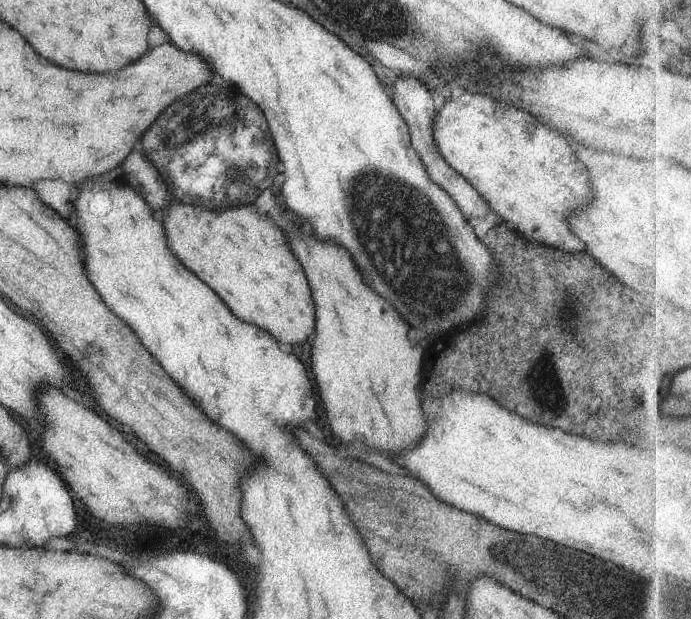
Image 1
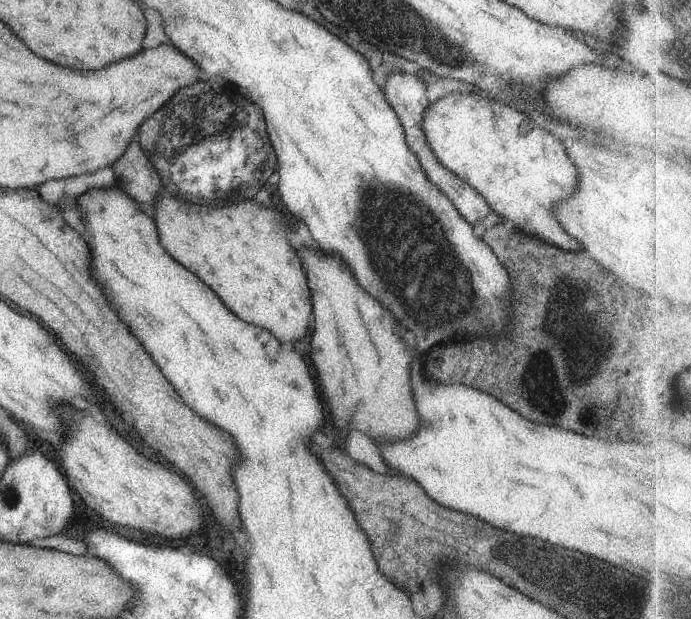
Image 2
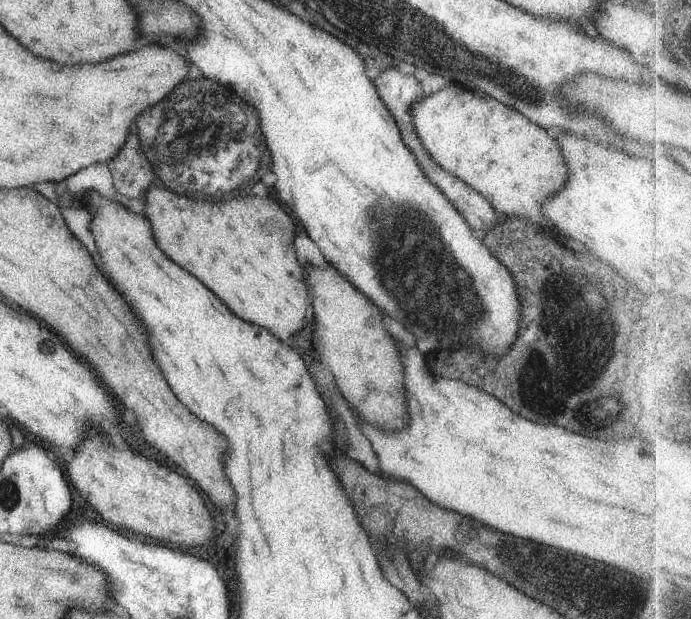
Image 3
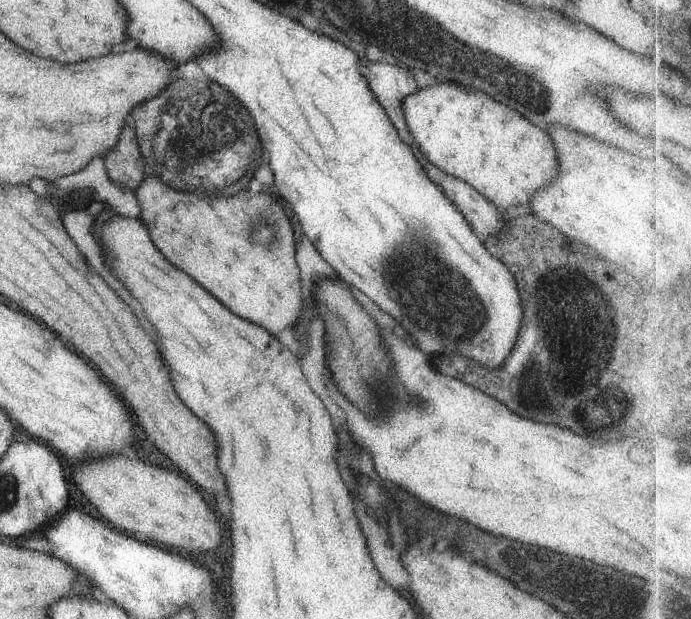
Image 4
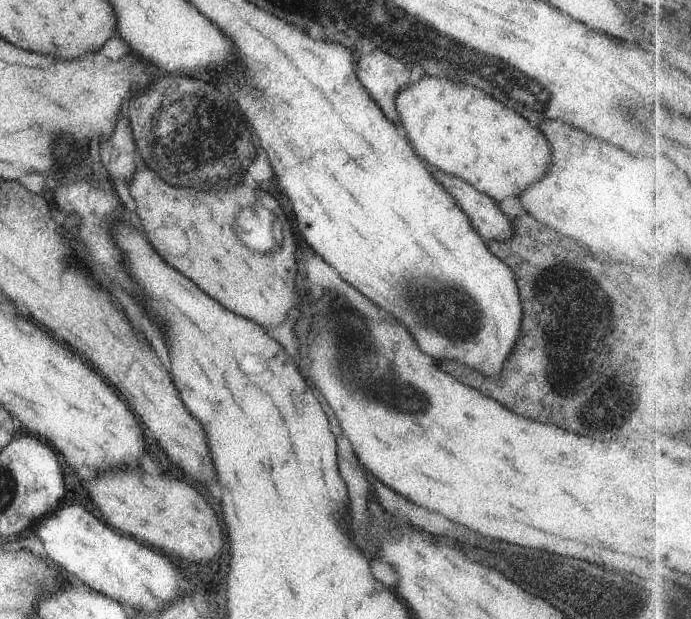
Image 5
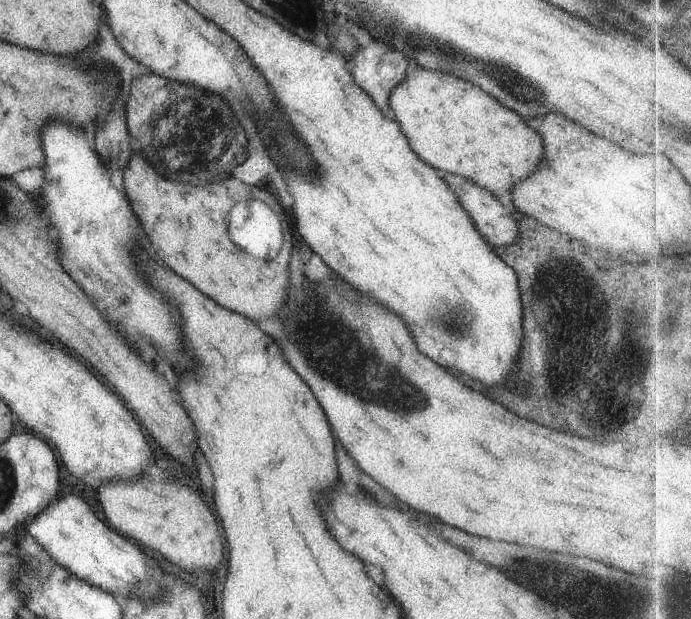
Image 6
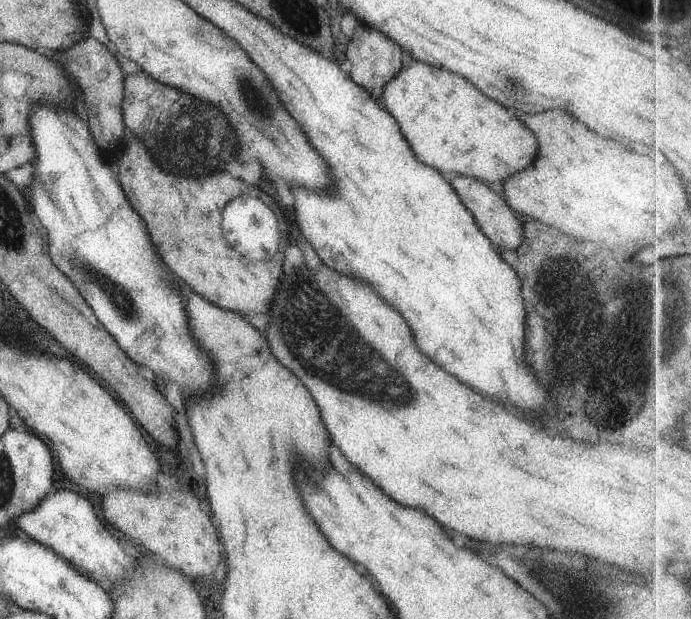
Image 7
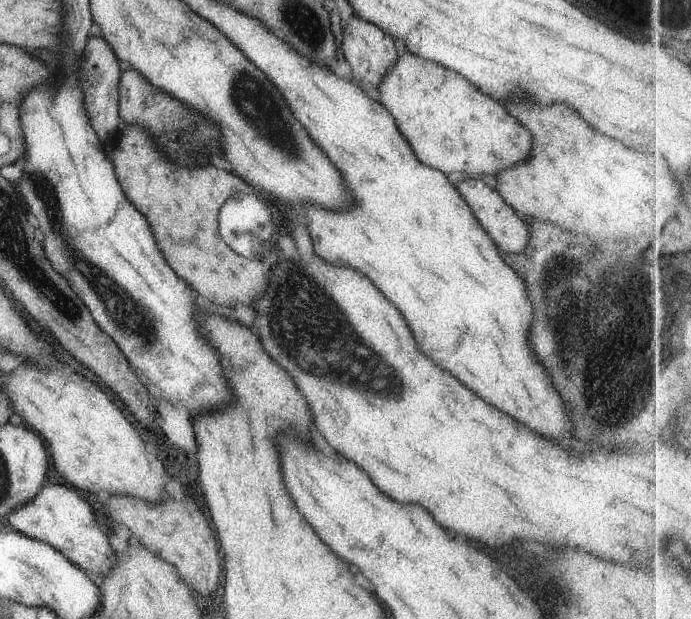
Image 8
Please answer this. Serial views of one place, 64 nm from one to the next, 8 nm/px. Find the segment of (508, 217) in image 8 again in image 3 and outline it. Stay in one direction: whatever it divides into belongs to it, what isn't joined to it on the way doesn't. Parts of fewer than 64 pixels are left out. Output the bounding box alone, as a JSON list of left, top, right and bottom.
[375,68,496,231]

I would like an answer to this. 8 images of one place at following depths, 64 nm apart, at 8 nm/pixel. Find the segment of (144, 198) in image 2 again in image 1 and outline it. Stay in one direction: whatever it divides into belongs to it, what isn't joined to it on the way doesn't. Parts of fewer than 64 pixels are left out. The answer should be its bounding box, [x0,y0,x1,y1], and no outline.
[120,150,316,344]

